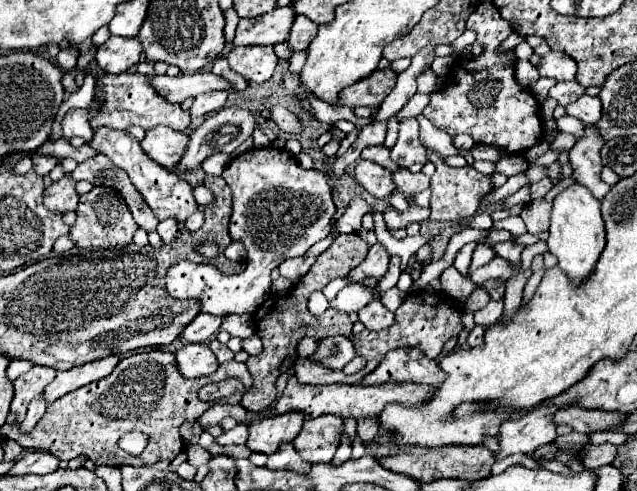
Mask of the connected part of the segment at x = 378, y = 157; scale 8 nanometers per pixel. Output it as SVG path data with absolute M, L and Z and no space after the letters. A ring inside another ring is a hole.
M384 145L366 147L366 149L362 149L360 157L362 157L362 159L366 159L366 161L372 161L372 163L378 163L378 165L386 167L388 171L396 171L396 169L398 169L398 165L390 159L390 149L388 149L388 147L384 147Z

